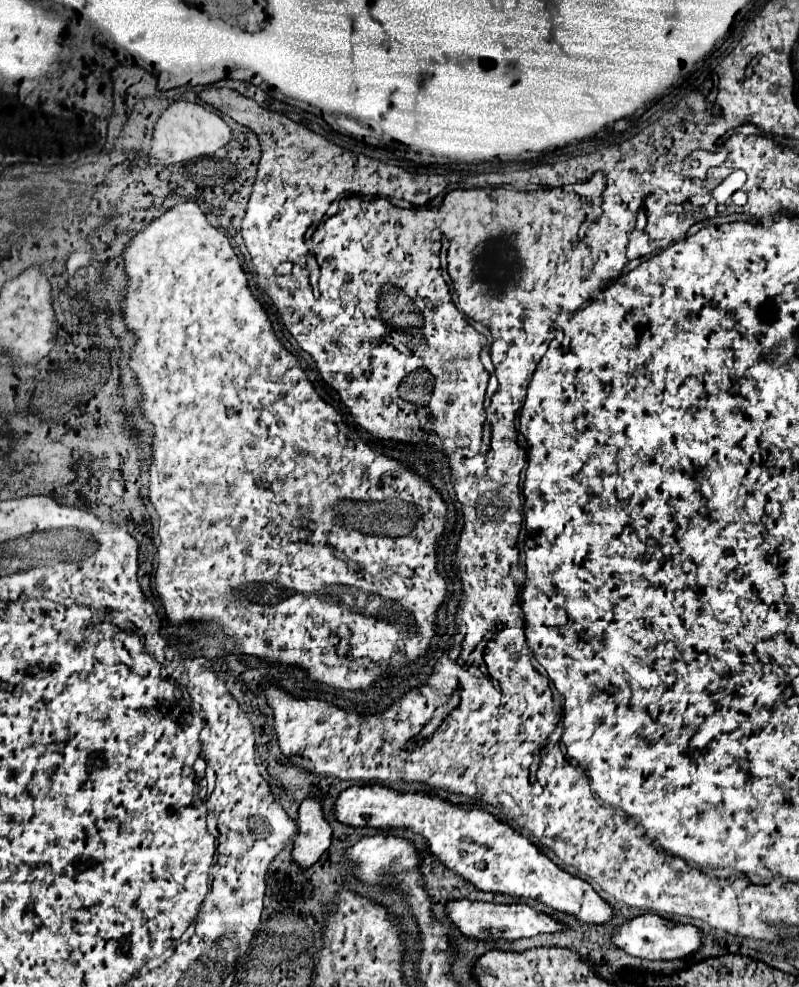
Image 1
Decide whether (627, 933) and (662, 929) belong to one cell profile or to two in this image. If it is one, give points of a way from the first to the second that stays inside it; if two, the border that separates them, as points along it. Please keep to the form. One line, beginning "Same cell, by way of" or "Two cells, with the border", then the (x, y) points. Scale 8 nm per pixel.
Same cell, by way of (645, 930)

